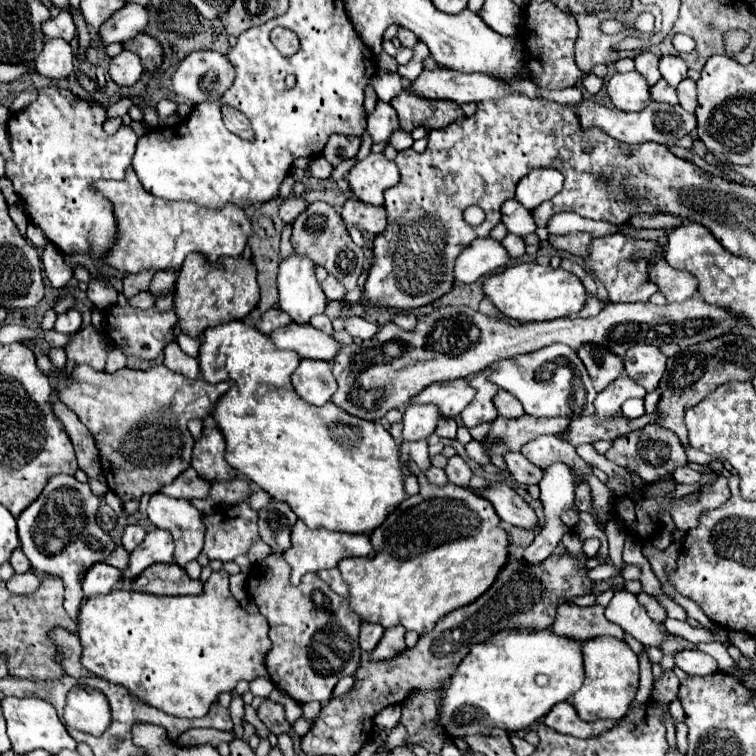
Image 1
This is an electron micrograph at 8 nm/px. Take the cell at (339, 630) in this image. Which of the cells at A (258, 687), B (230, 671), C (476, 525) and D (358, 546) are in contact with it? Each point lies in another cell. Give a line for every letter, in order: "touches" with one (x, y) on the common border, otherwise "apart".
A: touches (272, 682)
B: touches (270, 642)
C: touches (353, 610)
D: touches (290, 572)

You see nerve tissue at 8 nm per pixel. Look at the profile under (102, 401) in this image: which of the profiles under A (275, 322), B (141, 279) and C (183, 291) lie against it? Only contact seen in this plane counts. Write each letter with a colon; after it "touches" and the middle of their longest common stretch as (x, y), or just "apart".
A: apart
B: apart
C: apart

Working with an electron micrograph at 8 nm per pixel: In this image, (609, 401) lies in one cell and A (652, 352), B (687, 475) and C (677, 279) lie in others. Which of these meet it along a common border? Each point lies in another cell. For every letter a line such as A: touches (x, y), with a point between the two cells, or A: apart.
A: touches (636, 383)
B: apart
C: apart

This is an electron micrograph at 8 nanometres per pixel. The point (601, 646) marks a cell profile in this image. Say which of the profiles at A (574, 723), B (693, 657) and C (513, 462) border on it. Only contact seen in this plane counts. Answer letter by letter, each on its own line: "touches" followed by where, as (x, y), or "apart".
A: touches (590, 721)
B: apart
C: apart

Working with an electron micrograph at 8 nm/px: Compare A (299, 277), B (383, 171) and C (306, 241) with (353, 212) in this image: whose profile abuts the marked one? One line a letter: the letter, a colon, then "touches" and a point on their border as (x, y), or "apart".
A: apart
B: touches (365, 201)
C: touches (342, 217)

